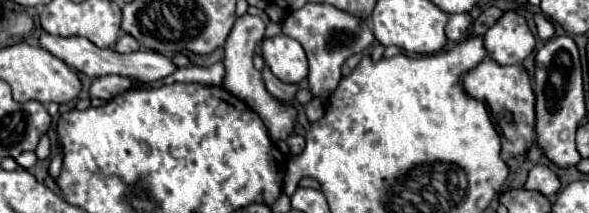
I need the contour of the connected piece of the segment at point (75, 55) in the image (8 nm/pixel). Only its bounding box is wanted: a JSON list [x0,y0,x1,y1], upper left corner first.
[39,33,175,83]

